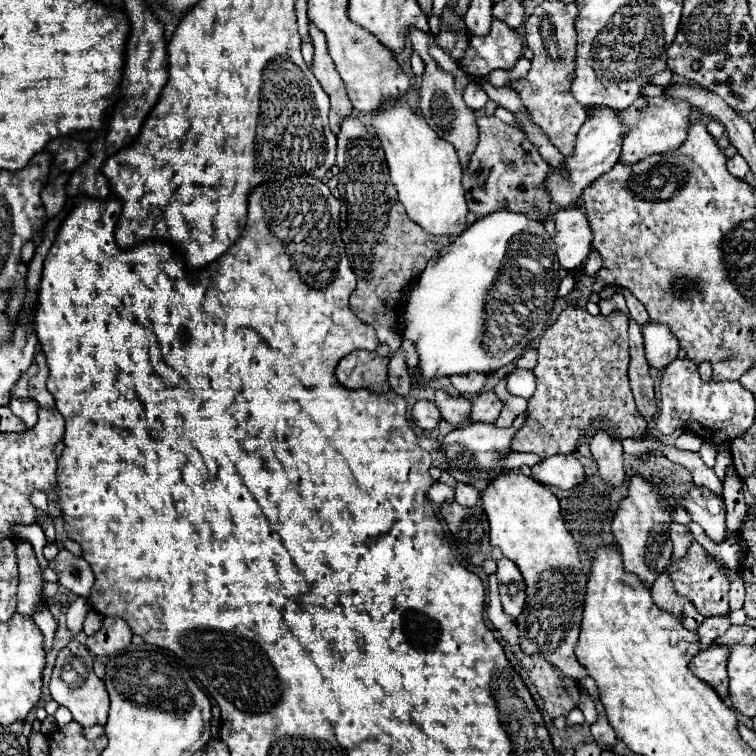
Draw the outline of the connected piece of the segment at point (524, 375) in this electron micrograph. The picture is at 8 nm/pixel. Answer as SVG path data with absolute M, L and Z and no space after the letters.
M512 370L506 376L506 388L510 394L514 396L522 396L522 398L530 398L536 390L536 382L534 382L534 374L530 370Z

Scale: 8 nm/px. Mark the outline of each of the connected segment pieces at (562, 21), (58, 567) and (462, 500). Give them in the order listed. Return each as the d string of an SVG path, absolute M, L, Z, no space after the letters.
M542 2L534 8L534 12L524 22L526 46L534 52L532 68L526 74L526 78L510 82L514 92L518 92L518 96L522 98L522 104L526 106L530 120L534 120L534 124L542 128L542 132L550 138L550 142L560 150L562 156L572 154L576 134L588 118L586 108L578 104L570 92L570 76L574 72L576 58L576 14L576 4L564 2Z
M62 548L58 552L58 556L54 560L50 560L48 566L58 574L58 582L64 588L68 588L70 592L84 596L84 598L90 596L90 588L94 584L94 572L84 558L78 558L72 552L68 552L66 548Z
M458 482L454 490L456 490L456 502L462 504L462 506L474 506L478 502L478 498L480 498L480 492L470 484Z

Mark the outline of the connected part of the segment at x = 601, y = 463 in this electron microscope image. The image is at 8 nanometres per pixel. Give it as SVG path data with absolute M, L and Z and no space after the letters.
M596 430L590 438L590 450L592 458L598 464L598 474L612 486L620 486L624 480L624 468L622 468L622 442L618 438L612 438L606 430Z

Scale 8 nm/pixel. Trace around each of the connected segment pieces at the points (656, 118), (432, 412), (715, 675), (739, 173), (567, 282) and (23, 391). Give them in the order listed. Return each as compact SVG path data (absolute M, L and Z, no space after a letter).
M641 96L626 110L618 112L618 118L626 124L628 134L622 142L622 164L634 164L644 156L658 152L672 152L686 140L686 130L690 124L690 106L684 100L674 100L672 96Z
M420 400L414 404L412 408L412 420L420 430L434 430L438 426L438 422L442 420L442 414L438 412L438 406L430 400Z
M712 644L706 650L700 650L690 660L690 670L704 682L708 682L720 698L728 696L728 674L726 674L726 662L728 662L730 650L726 646Z
M740 154L728 160L728 168L730 168L730 174L734 174L736 178L744 178L750 172L750 166L746 164L746 160Z
M569 273L565 278L560 281L557 297L563 298L568 295L569 292L575 287L576 283L576 277L572 273Z
M24 372L24 374L22 374L22 378L18 380L16 388L11 392L12 398L28 398L28 380L30 380L30 374L28 374L28 372Z

